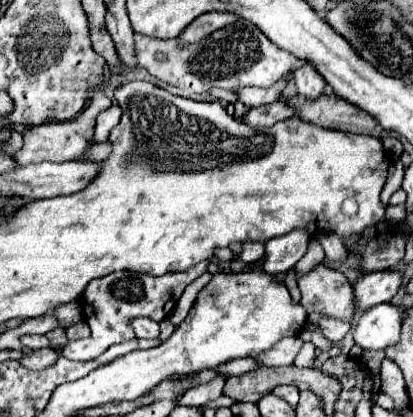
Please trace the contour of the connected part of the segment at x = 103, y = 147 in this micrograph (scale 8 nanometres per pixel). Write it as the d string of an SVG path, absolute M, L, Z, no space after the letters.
M106 141L94 144L78 161L80 162L101 162L112 152L112 145Z

